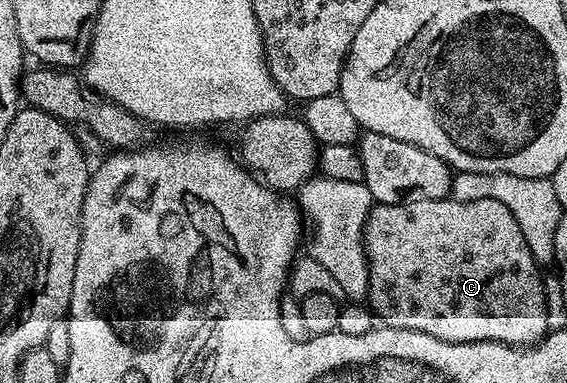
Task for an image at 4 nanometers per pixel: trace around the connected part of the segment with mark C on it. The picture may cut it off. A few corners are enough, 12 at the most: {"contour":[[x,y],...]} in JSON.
{"contour":[[499,201],[376,203],[367,306],[531,347],[542,271]]}

